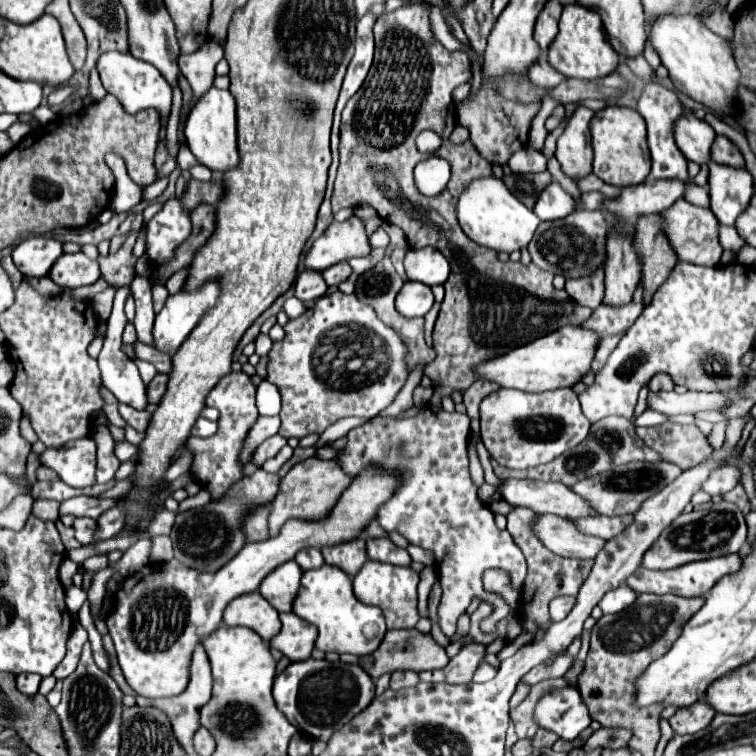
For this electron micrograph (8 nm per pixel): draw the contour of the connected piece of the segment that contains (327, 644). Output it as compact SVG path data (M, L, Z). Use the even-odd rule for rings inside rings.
M323 564L317 570L303 572L301 588L293 602L293 612L299 618L317 626L319 636L315 648L323 652L337 652L337 654L349 652L355 656L367 656L375 652L375 648L381 644L387 632L383 612L377 606L367 606L359 602L351 590L351 578L343 570L327 564Z

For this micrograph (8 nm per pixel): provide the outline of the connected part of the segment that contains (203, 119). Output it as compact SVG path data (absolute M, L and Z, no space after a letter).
M211 88L193 106L185 124L187 146L199 164L213 172L225 172L239 164L237 156L237 126L235 126L235 98L229 90Z

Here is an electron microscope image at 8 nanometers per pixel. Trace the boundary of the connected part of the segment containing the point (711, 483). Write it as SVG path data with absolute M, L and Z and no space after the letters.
M721 466L711 472L711 476L701 484L701 490L711 496L723 496L739 482L739 472L733 466Z

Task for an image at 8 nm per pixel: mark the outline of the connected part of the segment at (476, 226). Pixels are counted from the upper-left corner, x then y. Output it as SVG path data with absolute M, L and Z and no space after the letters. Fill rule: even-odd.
M479 178L473 180L459 196L457 202L457 218L459 224L463 228L463 232L477 244L487 246L491 250L497 252L513 252L513 250L521 250L523 246L529 244L529 240L533 238L537 226L539 226L539 218L533 214L533 210L529 210L525 204L521 204L503 184L503 180L499 178Z

